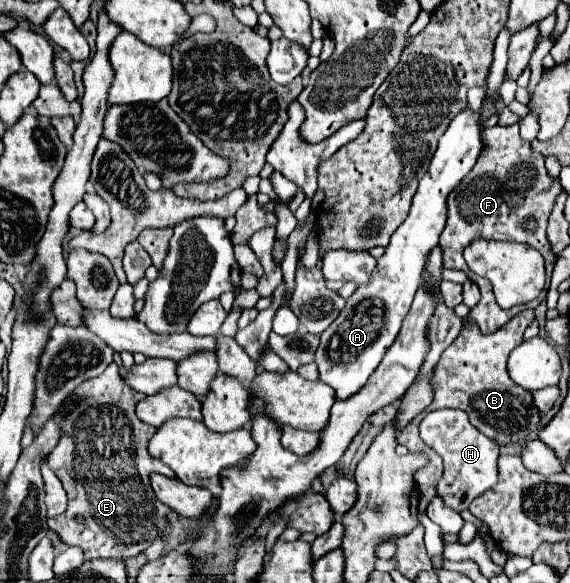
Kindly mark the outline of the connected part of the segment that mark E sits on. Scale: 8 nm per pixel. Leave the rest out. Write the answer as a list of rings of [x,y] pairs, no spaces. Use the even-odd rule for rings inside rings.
[[[112,362],[100,376],[80,384],[64,402],[78,400],[74,412],[62,424],[62,440],[58,440],[52,452],[52,470],[68,492],[68,508],[64,514],[48,518],[48,528],[66,546],[82,548],[86,560],[138,556],[164,532],[168,508],[156,500],[150,474],[162,472],[174,476],[174,472],[148,454],[148,442],[156,428],[142,424],[136,416],[136,404],[142,398],[144,394],[134,392],[122,382],[118,366]],[[90,432],[96,468],[108,468],[98,470],[94,480],[90,480]],[[78,514],[86,518],[84,524],[74,520]]]

